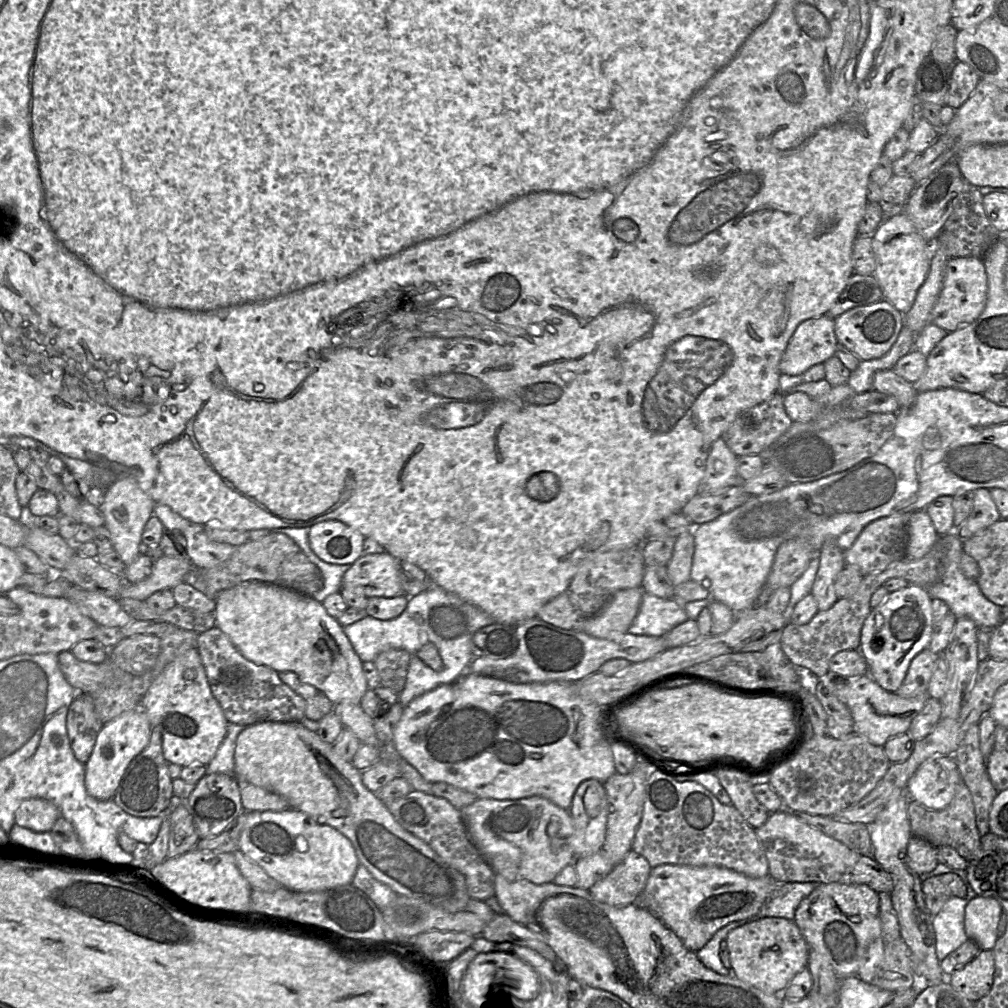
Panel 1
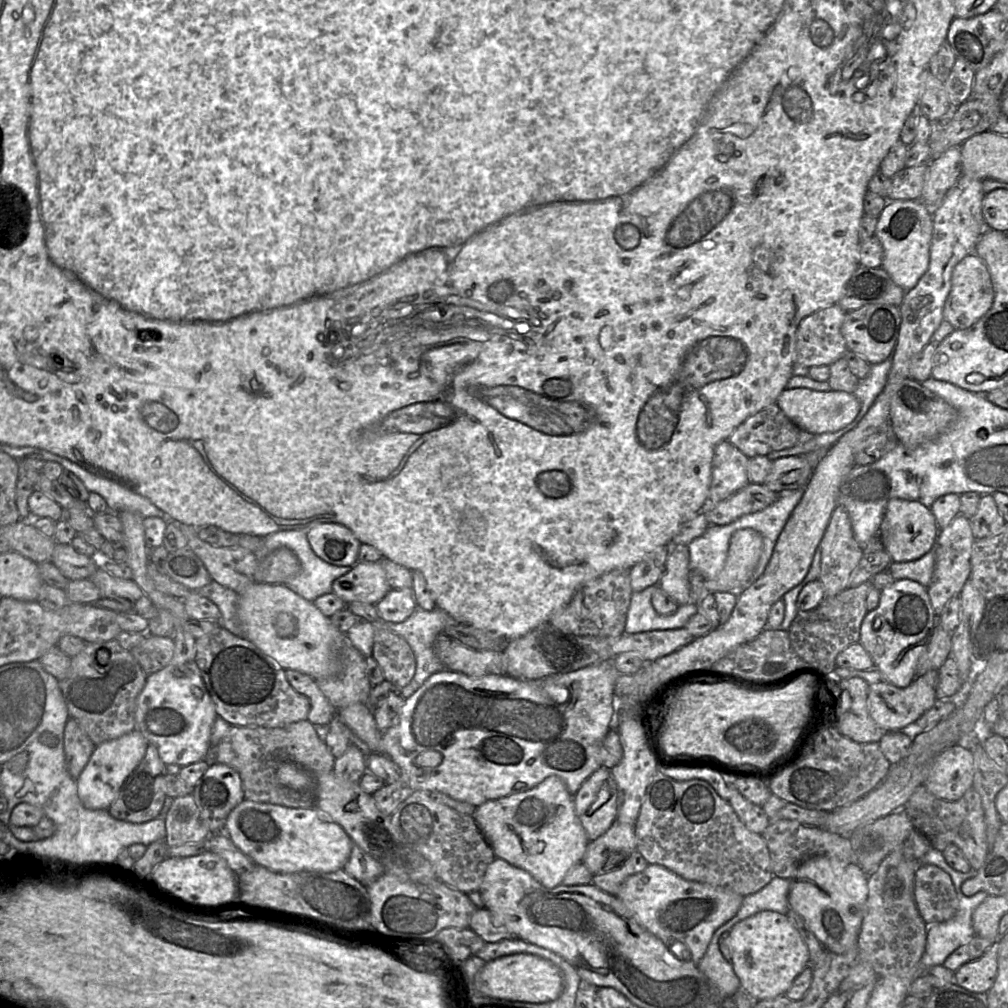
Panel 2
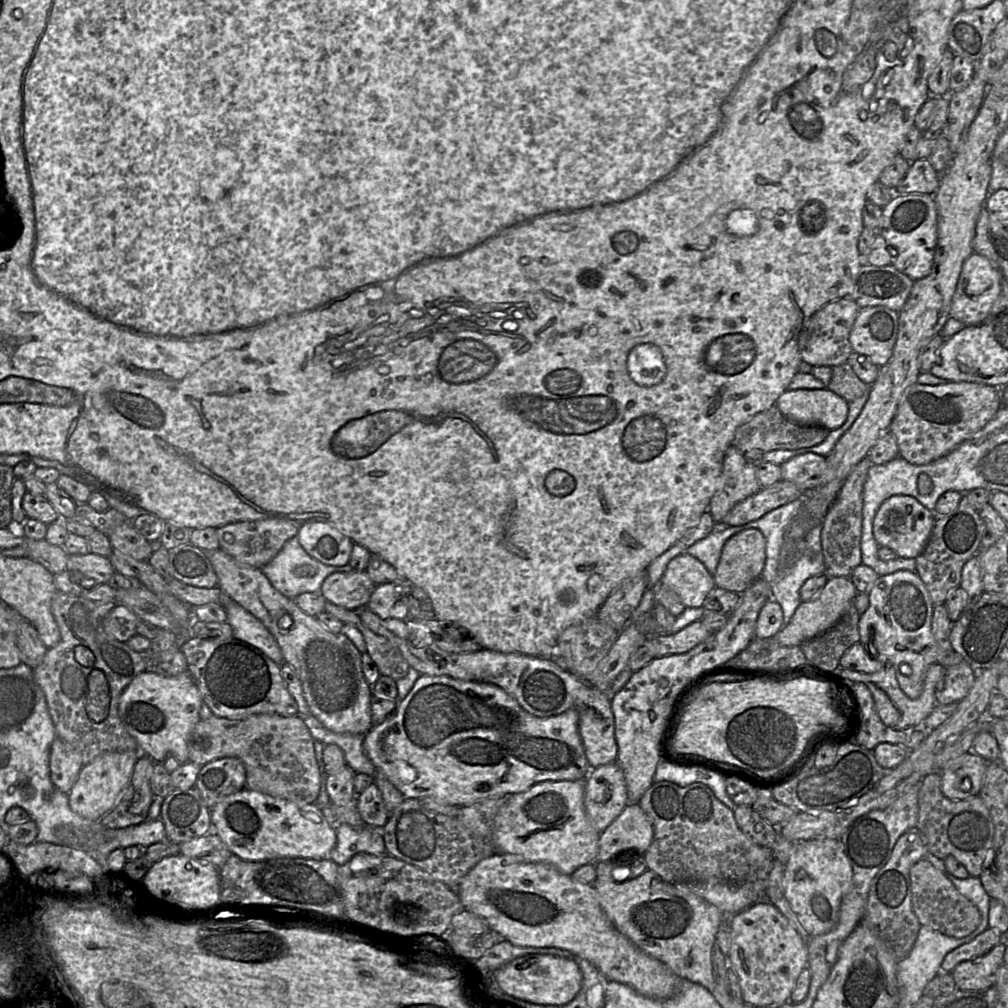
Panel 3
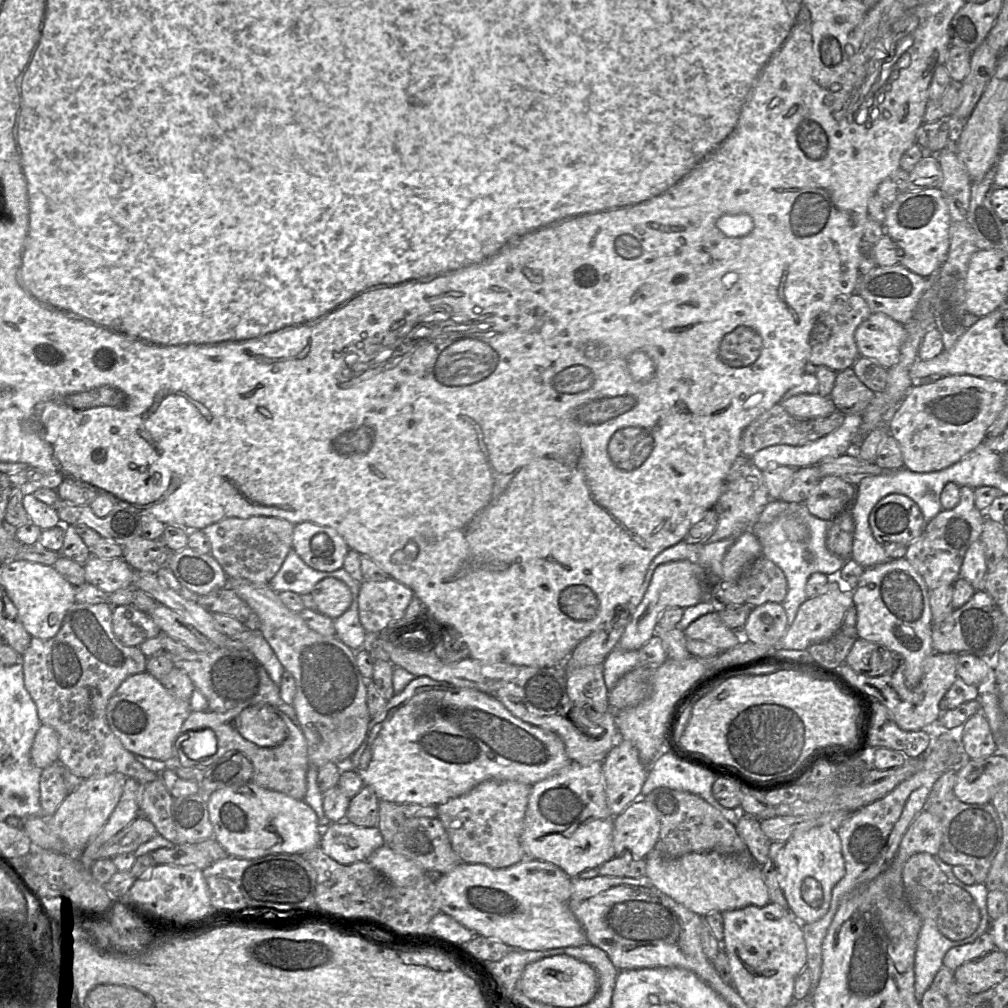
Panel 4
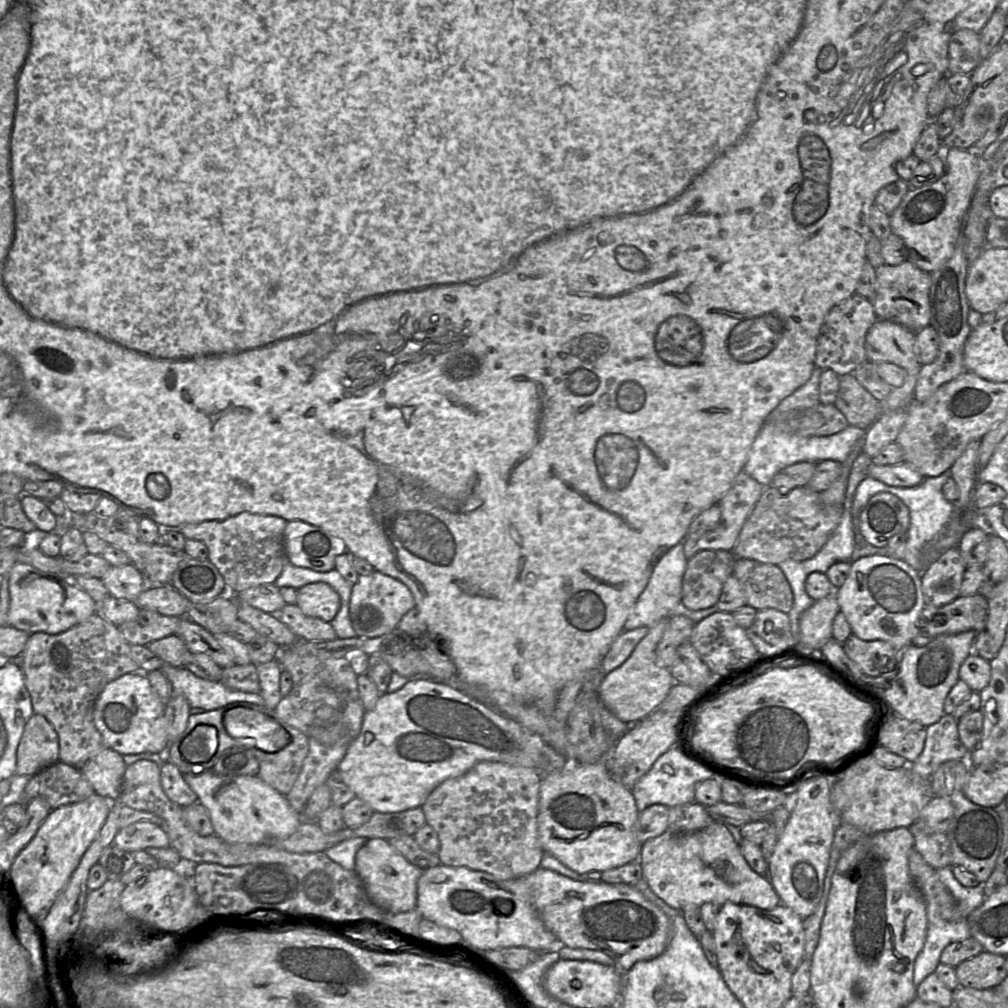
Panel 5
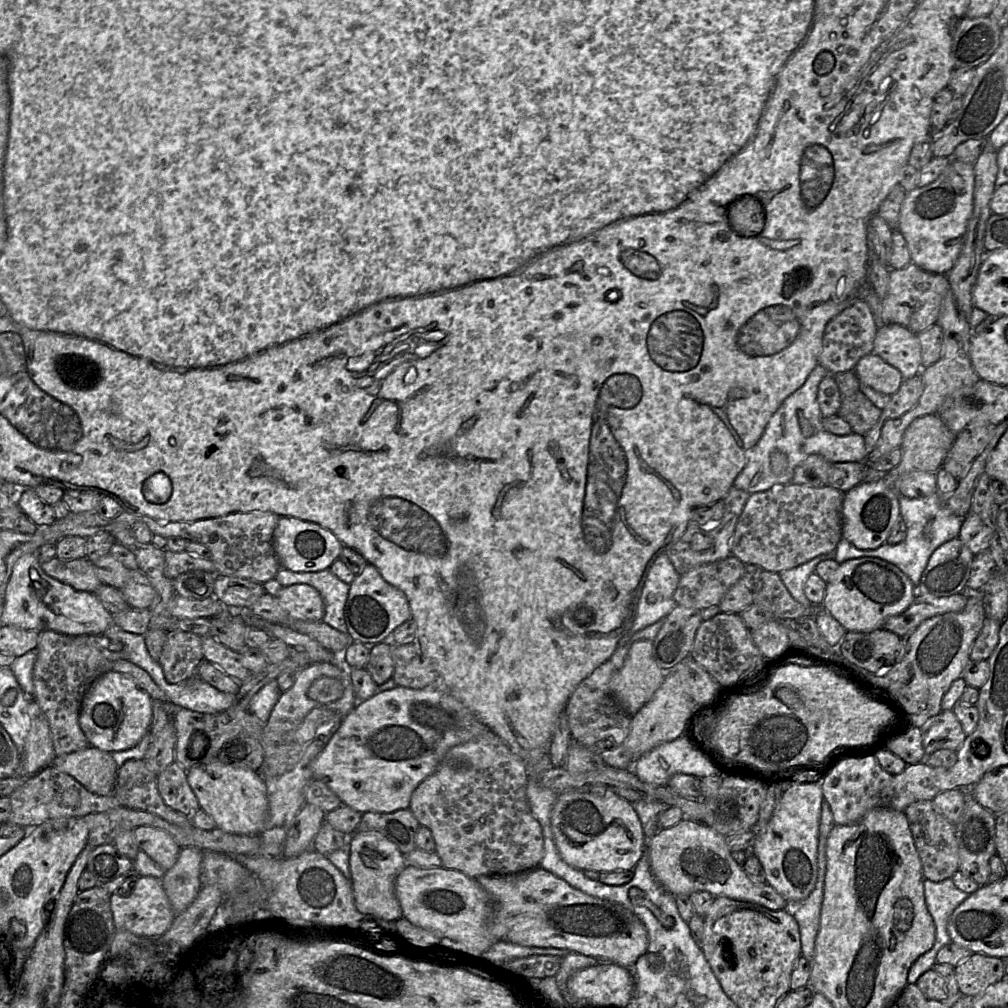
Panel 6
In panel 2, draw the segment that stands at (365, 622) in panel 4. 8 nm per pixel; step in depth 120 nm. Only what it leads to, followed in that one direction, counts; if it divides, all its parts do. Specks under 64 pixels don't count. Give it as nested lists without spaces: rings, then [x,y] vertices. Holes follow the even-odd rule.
[[[392,588],[375,606],[382,621],[399,623],[412,615],[417,603],[412,589]]]

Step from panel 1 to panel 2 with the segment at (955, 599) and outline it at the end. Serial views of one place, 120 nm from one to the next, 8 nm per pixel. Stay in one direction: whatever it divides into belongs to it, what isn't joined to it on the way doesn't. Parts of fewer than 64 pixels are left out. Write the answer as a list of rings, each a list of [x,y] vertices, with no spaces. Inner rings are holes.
[[[932,548],[917,560],[892,562],[887,571],[895,580],[910,579],[928,588],[933,578],[935,559],[935,549]]]

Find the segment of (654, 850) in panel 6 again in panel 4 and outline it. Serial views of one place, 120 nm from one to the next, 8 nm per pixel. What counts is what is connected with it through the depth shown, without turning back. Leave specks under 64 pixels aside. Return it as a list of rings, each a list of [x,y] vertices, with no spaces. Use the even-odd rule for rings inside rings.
[[[653,849],[645,857],[645,864],[645,875],[657,889],[702,917],[712,912],[727,912],[750,905],[763,907],[770,903],[761,866],[748,856],[710,851],[665,858]]]

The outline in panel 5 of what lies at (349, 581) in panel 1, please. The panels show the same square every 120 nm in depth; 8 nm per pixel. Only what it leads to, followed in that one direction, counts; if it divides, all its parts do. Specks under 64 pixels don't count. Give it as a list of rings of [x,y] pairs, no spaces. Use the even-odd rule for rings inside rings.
[[[313,582],[297,589],[295,604],[305,615],[330,622],[340,608],[340,596],[329,584]]]

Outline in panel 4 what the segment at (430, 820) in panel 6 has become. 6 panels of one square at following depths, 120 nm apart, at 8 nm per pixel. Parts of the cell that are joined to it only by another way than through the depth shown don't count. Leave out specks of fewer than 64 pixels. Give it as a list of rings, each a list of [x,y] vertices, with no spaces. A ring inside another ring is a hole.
[[[489,780],[480,783],[470,792],[437,806],[437,818],[449,836],[452,849],[463,863],[484,864],[501,869],[527,858],[521,843],[521,834],[530,792],[531,786],[524,783]]]

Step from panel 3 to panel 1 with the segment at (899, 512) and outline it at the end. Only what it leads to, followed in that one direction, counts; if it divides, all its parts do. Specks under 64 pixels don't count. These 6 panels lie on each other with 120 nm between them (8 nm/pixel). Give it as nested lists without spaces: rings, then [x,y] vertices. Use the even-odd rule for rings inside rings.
[[[926,510],[910,514],[907,524],[907,560],[918,560],[924,557],[939,539],[933,522]]]

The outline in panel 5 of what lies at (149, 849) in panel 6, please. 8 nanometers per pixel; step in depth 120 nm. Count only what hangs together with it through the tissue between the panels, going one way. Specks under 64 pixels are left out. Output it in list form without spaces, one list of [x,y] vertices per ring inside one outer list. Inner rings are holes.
[[[138,821],[120,829],[113,845],[126,852],[135,852],[148,847],[168,848],[170,841],[160,826],[149,821]]]

